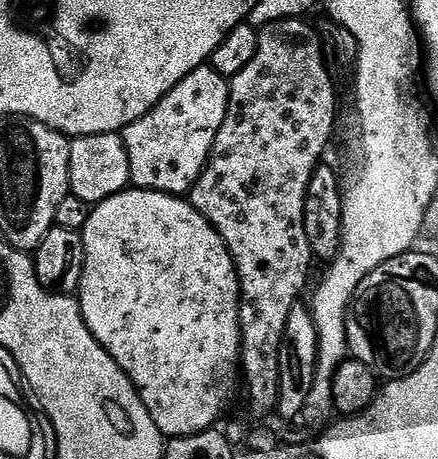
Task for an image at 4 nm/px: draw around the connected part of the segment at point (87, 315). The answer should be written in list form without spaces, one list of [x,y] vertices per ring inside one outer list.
[[[132,186],[107,198],[101,204],[92,205],[87,218],[87,226],[80,233],[85,261],[83,262],[79,299],[81,313],[93,337],[104,346],[109,357],[129,377],[133,387],[141,395],[143,406],[151,414],[157,429],[161,431],[162,437],[194,436],[197,432],[212,429],[216,425],[213,423],[220,418],[225,403],[232,398],[233,391],[239,388],[237,375],[241,358],[241,323],[239,322],[241,280],[237,277],[237,267],[231,258],[229,247],[223,242],[221,235],[211,226],[211,222],[207,222],[207,218],[203,218],[203,214],[199,214],[199,210],[193,208],[188,199],[170,196],[168,192],[156,192]]]

